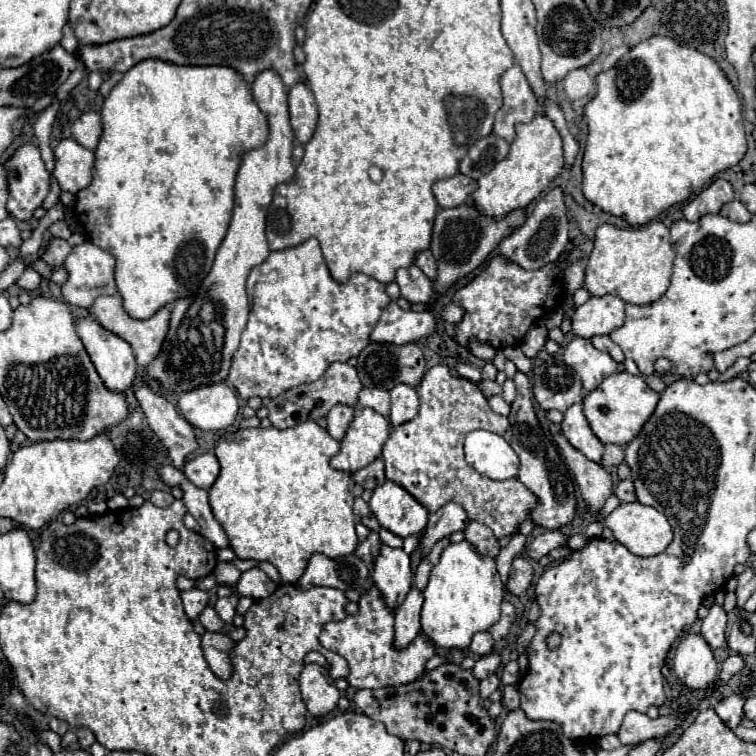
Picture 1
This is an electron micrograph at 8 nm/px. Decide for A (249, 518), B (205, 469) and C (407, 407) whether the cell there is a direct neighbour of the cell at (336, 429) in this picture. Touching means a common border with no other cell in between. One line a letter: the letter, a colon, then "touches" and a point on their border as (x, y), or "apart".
A: touches (331, 435)
B: apart
C: apart

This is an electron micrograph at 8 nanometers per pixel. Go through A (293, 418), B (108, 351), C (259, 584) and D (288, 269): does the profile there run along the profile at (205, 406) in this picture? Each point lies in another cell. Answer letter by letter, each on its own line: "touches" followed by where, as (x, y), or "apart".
A: apart
B: apart
C: apart
D: touches (234, 389)

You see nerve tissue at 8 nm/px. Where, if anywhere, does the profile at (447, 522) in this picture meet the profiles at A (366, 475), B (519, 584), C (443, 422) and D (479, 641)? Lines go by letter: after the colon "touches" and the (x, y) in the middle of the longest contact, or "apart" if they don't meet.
A: apart
B: apart
C: touches (453, 502)
D: apart

